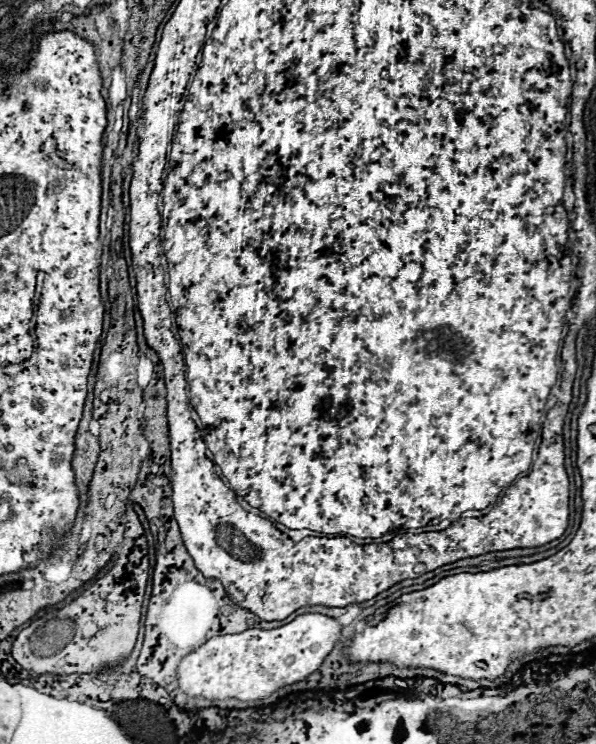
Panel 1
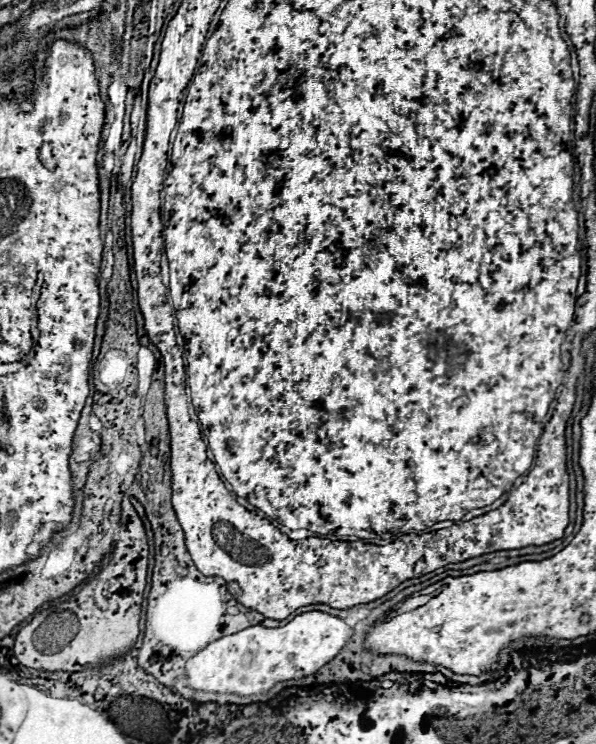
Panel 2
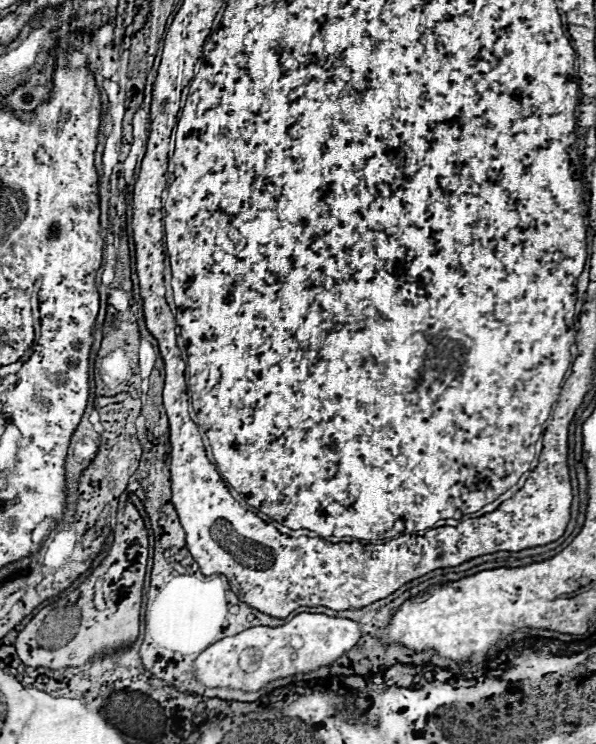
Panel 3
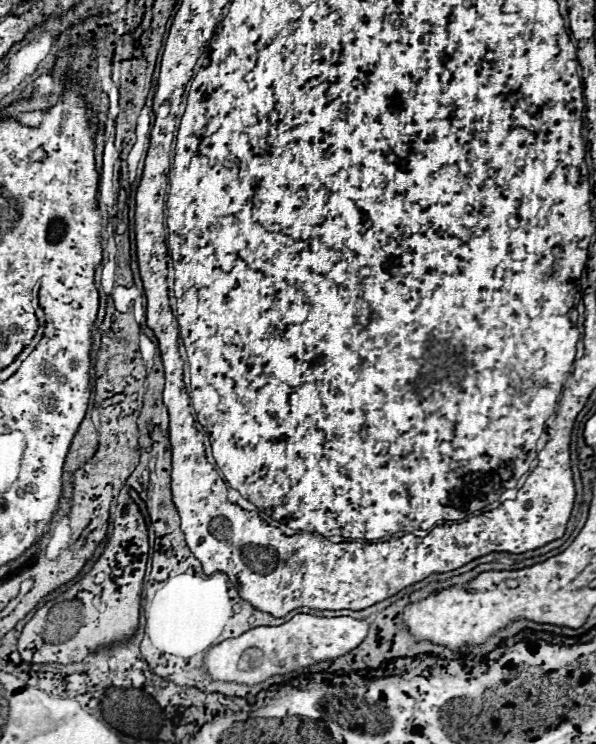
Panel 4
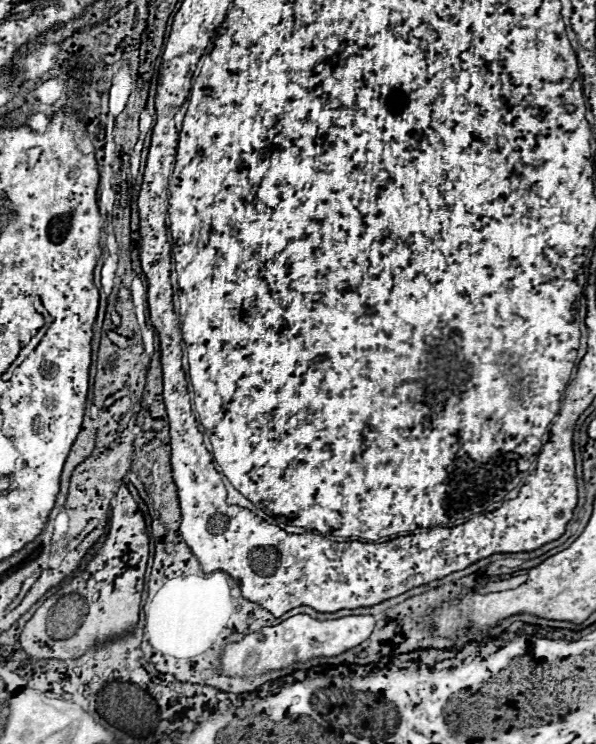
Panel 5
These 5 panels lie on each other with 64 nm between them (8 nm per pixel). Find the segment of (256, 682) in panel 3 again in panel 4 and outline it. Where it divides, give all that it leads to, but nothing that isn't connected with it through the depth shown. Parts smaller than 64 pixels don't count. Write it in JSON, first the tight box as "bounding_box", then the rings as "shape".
{"bounding_box":[204,614,368,686],"shape":[[[296,614],[292,620],[282,625],[260,626],[244,632],[240,638],[224,640],[206,654],[204,666],[214,680],[228,680],[240,684],[250,682],[254,686],[274,674],[286,674],[300,666],[308,667],[322,660],[334,660],[342,654],[348,654],[350,650],[354,650],[354,646],[358,646],[358,642],[362,642],[362,638],[366,638],[368,628],[368,620],[356,620],[350,616],[328,618]]]}

